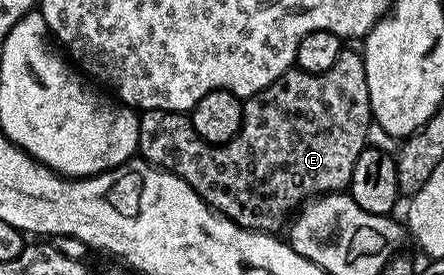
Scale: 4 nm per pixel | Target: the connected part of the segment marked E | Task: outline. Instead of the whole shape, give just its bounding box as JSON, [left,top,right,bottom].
[138,48,372,232]

